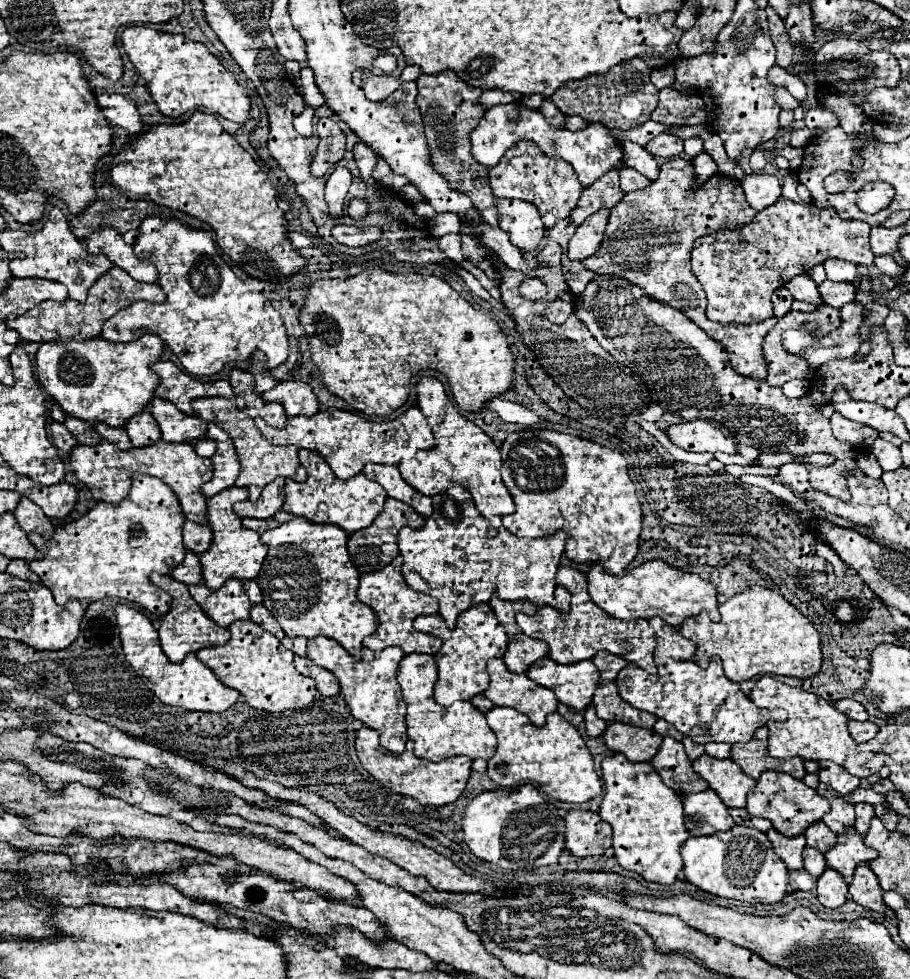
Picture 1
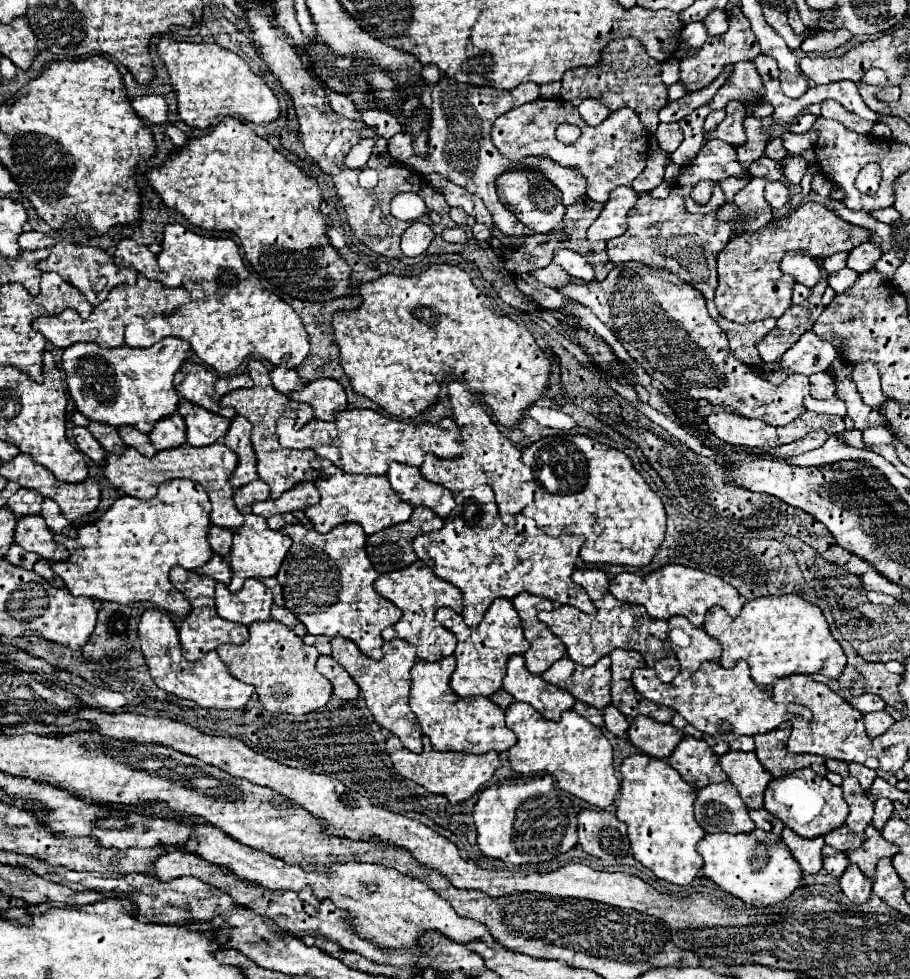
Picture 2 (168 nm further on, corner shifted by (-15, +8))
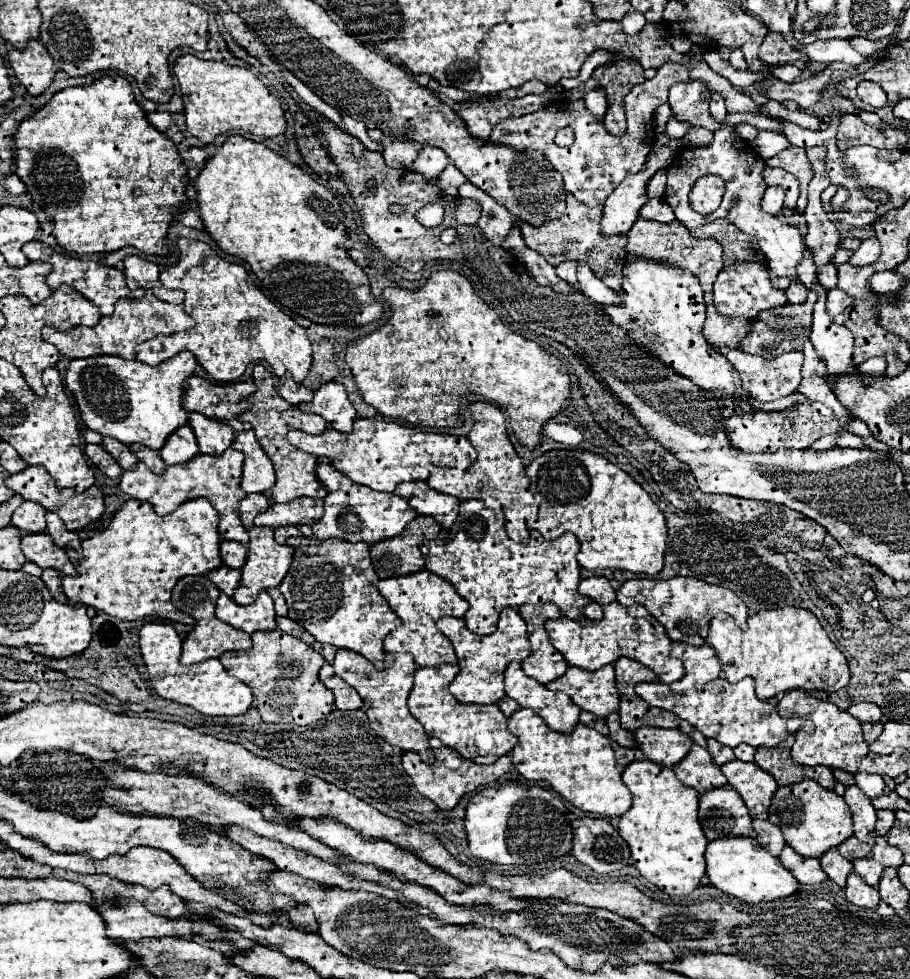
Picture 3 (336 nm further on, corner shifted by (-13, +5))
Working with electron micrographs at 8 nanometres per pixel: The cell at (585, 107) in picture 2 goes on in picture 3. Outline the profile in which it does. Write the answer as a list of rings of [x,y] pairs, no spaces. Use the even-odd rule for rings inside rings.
[[[592,89],[590,93],[586,93],[584,97],[588,111],[592,111],[596,117],[602,117],[608,109],[608,101],[606,101],[606,91],[604,89]]]

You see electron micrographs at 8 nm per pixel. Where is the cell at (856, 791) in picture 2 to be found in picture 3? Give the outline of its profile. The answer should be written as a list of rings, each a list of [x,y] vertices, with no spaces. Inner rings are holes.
[[[856,785],[846,789],[844,799],[846,799],[846,803],[848,803],[850,811],[852,811],[854,835],[864,843],[874,845],[872,833],[874,833],[874,823],[876,823],[876,809],[874,809],[872,801]]]

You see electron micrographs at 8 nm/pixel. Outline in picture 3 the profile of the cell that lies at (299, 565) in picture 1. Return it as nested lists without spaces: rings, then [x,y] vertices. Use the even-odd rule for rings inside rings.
[[[326,539],[324,543],[298,545],[288,577],[278,587],[288,603],[288,617],[310,631],[316,641],[350,649],[372,663],[384,659],[382,643],[400,625],[400,617],[378,593],[378,575],[370,559],[370,545]]]

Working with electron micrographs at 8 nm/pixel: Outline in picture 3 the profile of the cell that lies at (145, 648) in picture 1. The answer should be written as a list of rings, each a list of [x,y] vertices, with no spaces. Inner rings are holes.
[[[146,623],[140,629],[140,651],[142,651],[144,665],[150,673],[152,687],[162,699],[190,705],[204,715],[232,717],[232,715],[242,715],[250,709],[252,691],[242,681],[228,675],[218,659],[206,659],[204,665],[180,665],[182,639],[178,637],[172,625]]]

